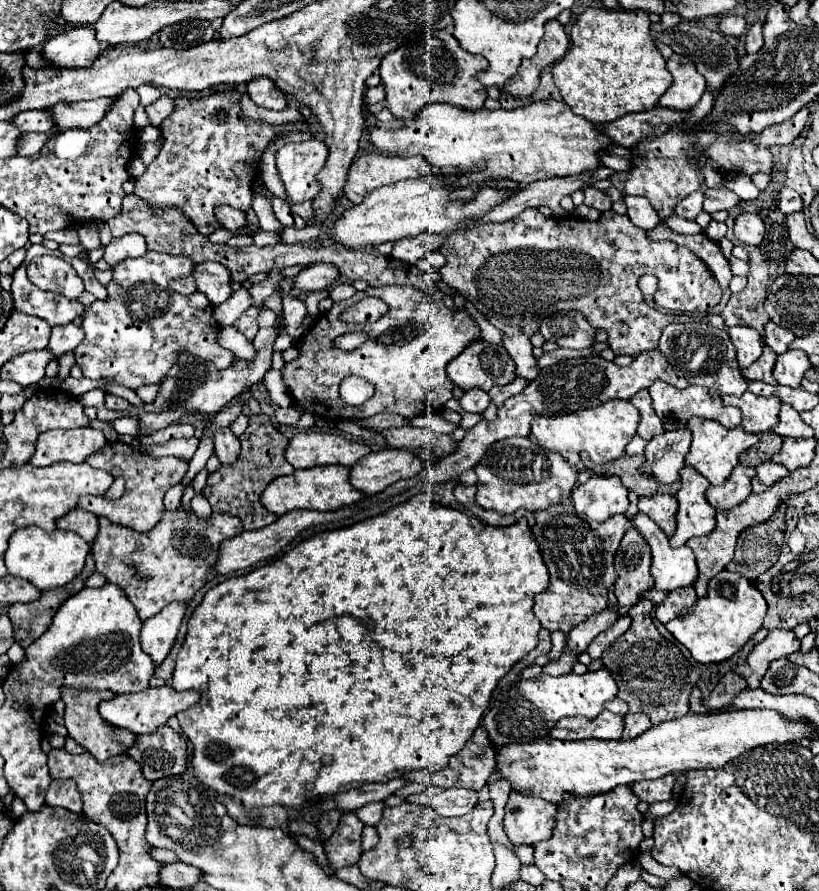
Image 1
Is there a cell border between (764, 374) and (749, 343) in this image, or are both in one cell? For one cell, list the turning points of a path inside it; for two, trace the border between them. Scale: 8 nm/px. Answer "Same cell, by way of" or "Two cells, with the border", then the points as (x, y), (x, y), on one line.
Two cells, with the border (742, 370), (747, 369), (750, 365), (752, 365), (752, 363), (755, 363), (760, 358), (760, 355), (762, 355), (764, 345)

